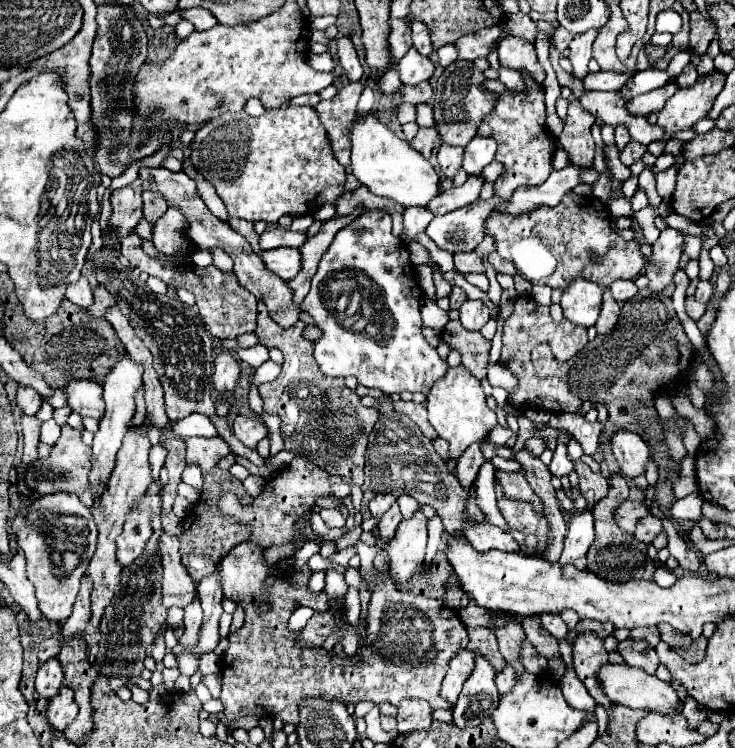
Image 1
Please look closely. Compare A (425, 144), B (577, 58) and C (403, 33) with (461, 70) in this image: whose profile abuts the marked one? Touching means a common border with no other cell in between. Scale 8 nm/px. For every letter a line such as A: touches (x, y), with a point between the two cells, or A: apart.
A: touches (437, 133)
B: apart
C: apart

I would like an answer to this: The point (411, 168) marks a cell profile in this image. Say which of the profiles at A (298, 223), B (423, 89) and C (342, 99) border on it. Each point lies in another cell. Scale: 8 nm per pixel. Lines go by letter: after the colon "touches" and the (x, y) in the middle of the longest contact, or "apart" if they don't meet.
A: apart
B: apart
C: touches (349, 140)

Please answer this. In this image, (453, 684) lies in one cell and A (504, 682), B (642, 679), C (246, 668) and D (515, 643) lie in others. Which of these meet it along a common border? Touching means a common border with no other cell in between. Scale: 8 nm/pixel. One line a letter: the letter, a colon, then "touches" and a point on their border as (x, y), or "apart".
A: apart
B: apart
C: touches (444, 676)
D: apart

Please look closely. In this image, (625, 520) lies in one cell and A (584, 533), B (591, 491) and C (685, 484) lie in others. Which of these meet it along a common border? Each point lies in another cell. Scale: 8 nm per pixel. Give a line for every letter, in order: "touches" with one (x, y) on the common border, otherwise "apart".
A: apart
B: apart
C: apart

